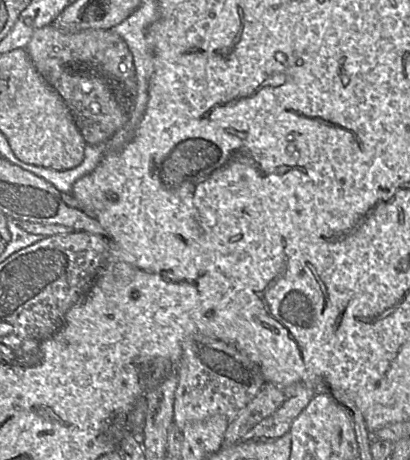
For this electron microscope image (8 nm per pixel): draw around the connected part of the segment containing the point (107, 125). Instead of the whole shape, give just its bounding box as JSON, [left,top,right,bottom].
[25,24,146,153]

